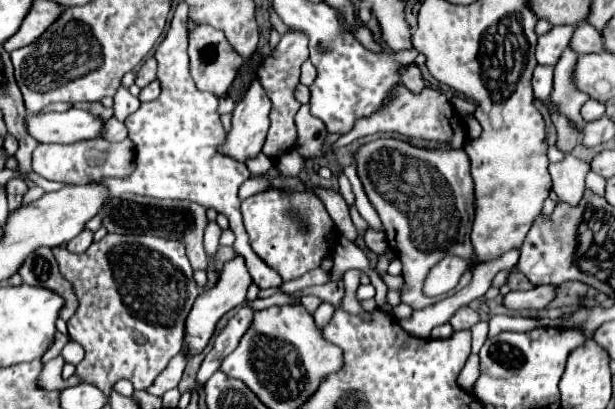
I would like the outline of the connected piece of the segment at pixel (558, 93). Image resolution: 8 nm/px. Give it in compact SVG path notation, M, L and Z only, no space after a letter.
M569 49L563 51L559 63L555 65L555 85L551 93L551 101L565 113L577 127L583 127L583 119L579 115L581 105L589 99L589 95L581 93L573 85L573 65L577 63L577 53L569 53Z

